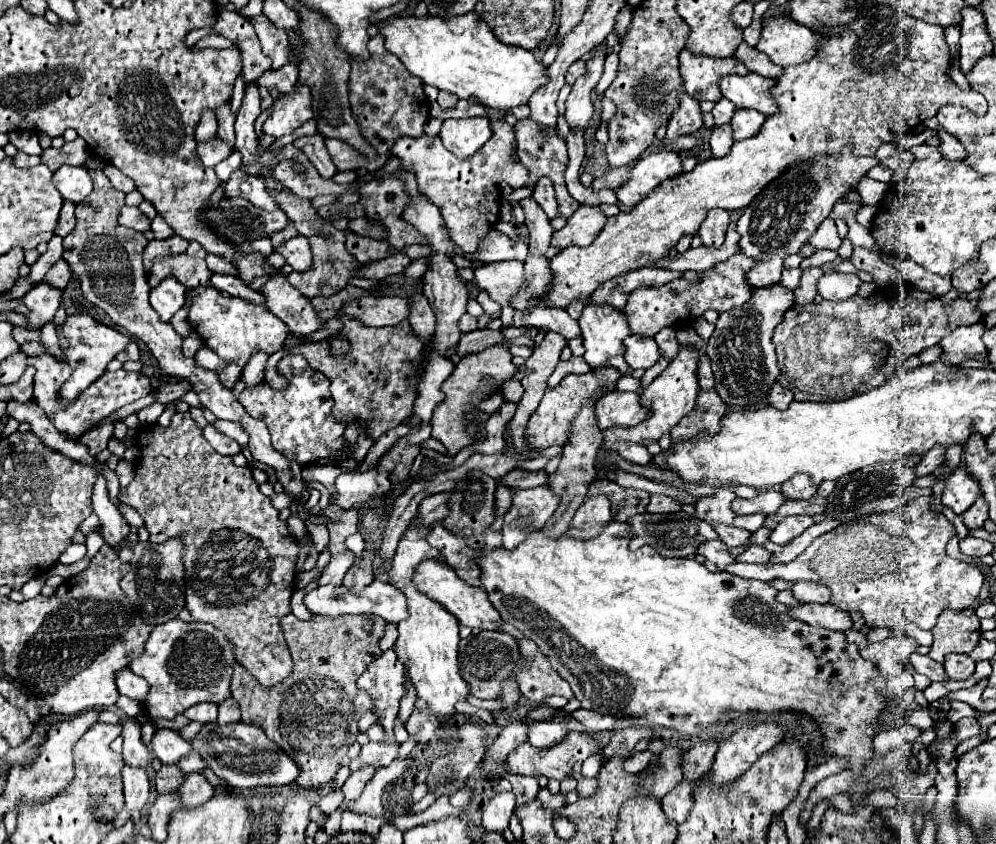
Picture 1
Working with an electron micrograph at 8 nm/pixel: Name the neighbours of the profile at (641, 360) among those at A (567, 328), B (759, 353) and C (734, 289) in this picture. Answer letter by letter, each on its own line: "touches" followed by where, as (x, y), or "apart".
A: apart
B: apart
C: touches (642, 336)

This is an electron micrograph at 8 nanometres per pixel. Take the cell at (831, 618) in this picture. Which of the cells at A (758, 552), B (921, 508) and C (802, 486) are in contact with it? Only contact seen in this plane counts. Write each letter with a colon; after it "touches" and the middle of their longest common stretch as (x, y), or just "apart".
A: apart
B: touches (839, 608)
C: apart

